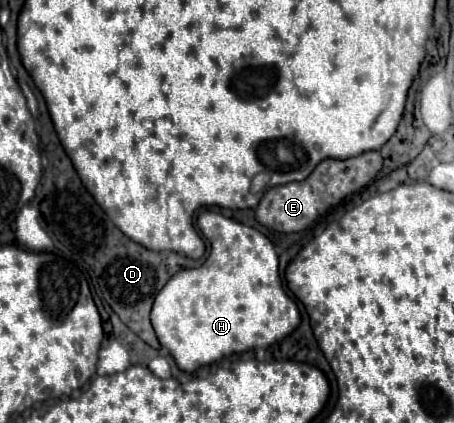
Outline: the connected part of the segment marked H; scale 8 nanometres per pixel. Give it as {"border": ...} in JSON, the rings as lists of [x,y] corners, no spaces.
{"border":[[[204,211],[198,215],[198,229],[206,233],[206,239],[212,245],[210,257],[198,269],[182,269],[176,273],[154,299],[150,315],[160,345],[172,353],[182,371],[196,371],[202,365],[216,363],[234,353],[244,353],[258,347],[266,349],[286,339],[300,325],[300,311],[282,287],[278,255],[266,235],[214,211]]]}

